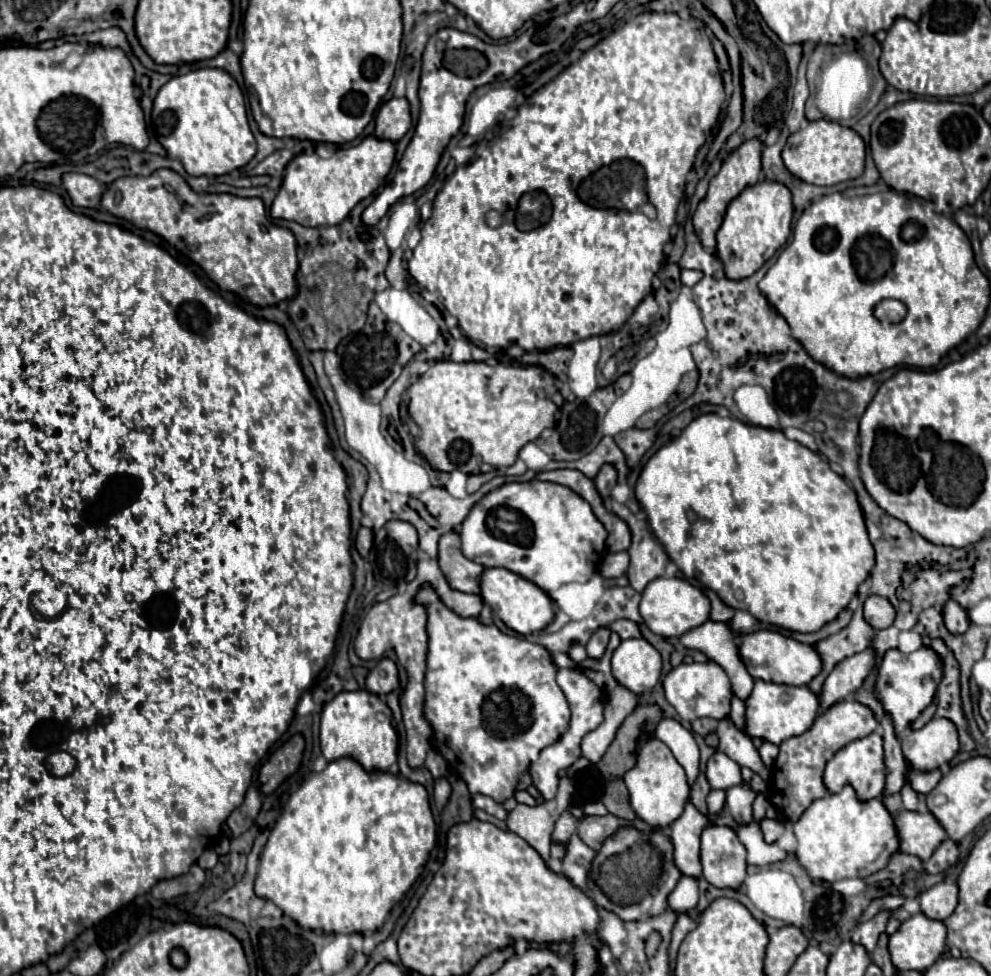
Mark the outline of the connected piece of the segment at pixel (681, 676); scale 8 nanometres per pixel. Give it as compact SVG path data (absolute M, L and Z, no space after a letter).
M714 661L680 663L664 677L664 693L670 705L676 709L676 713L686 721L694 721L698 717L724 719L730 715L730 701L734 697L726 671Z

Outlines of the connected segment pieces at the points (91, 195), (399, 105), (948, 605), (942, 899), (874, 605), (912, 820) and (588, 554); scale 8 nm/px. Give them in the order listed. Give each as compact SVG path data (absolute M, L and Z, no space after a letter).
M64 173L62 185L76 207L92 207L92 209L100 207L104 185L98 183L94 177L84 173Z
M392 97L378 109L376 137L398 141L410 129L410 103L406 97Z
M948 599L944 603L944 609L942 609L942 615L944 615L944 623L948 627L950 633L962 633L968 629L970 625L970 619L968 619L968 613L964 607L960 607L956 601Z
M938 883L924 891L920 895L920 907L930 919L944 921L952 911L956 909L958 903L958 885L956 883Z
M870 595L866 599L866 603L864 603L864 619L874 631L890 627L894 623L894 617L896 617L896 611L894 611L894 607L890 605L888 599L878 597L878 595Z
M900 811L896 815L896 827L900 835L900 851L928 861L936 847L946 839L944 827L932 813Z
M538 479L526 483L506 483L484 495L470 509L458 533L462 533L462 553L468 559L484 567L504 567L536 583L546 593L552 593L566 583L586 583L596 573L604 557L606 541L606 529L598 523L598 519L594 519L590 505L580 495L574 495L574 491L558 483L542 483Z

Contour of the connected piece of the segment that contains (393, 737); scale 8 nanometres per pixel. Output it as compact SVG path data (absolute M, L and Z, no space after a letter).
M366 689L338 693L322 709L320 749L328 761L352 757L368 771L388 771L398 757L398 735L390 707L378 695Z

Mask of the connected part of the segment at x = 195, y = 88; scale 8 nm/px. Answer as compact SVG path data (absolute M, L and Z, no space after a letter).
M196 69L186 75L172 77L156 95L154 111L152 111L152 127L156 139L166 147L170 157L182 161L184 169L190 175L224 175L234 169L244 167L256 153L256 139L250 131L246 105L242 89L238 87L236 79L226 73L224 69Z

